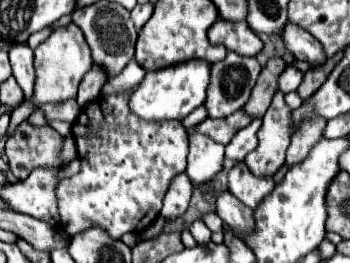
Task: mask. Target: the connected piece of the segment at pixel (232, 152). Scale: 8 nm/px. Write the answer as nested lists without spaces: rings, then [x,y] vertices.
[[[253,119],[247,127],[243,127],[225,147],[225,155],[233,161],[241,161],[249,151],[257,147],[257,131],[261,127],[261,119]]]

